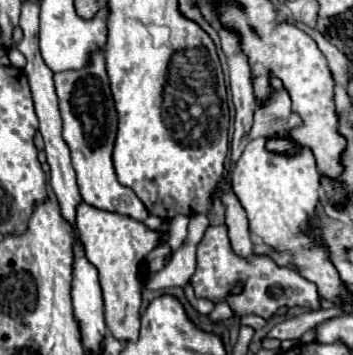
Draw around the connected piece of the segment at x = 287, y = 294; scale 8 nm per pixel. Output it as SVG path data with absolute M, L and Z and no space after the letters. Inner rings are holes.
M209 225L203 239L197 245L197 269L193 277L189 279L191 287L195 289L195 297L209 299L215 305L227 303L235 317L243 315L259 315L263 319L269 319L279 307L309 307L319 309L319 295L317 287L303 279L295 269L277 265L269 255L251 255L251 257L239 257L233 253L229 243L229 231L227 225ZM237 285L243 285L239 293L233 289Z

